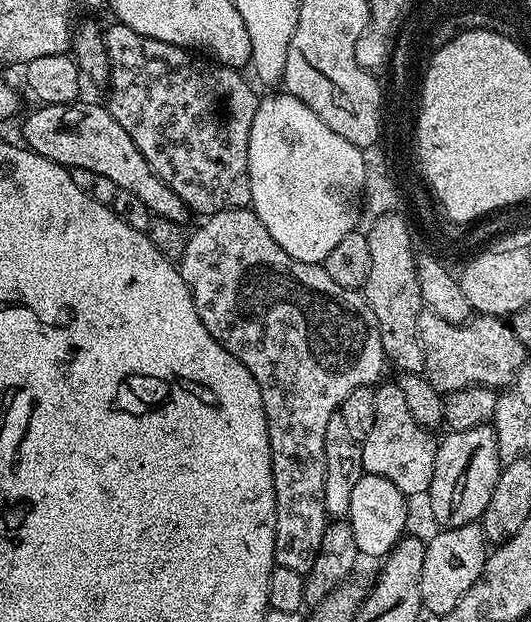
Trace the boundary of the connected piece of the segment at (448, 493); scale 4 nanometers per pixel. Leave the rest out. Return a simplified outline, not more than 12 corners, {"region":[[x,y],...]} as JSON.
{"region":[[493,424],[436,445],[435,526],[481,518],[500,472]]}

